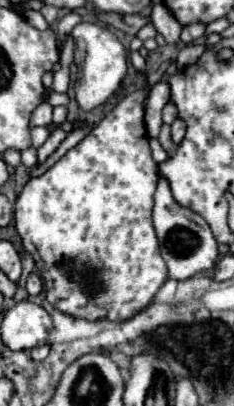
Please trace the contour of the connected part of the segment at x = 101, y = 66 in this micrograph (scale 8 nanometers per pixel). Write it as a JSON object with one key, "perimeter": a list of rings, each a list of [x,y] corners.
{"perimeter":[[[78,23],[72,29],[74,37],[74,63],[78,65],[76,79],[76,101],[82,111],[92,111],[108,101],[108,97],[120,87],[120,81],[126,75],[126,51],[122,43],[102,25],[98,23]]]}

